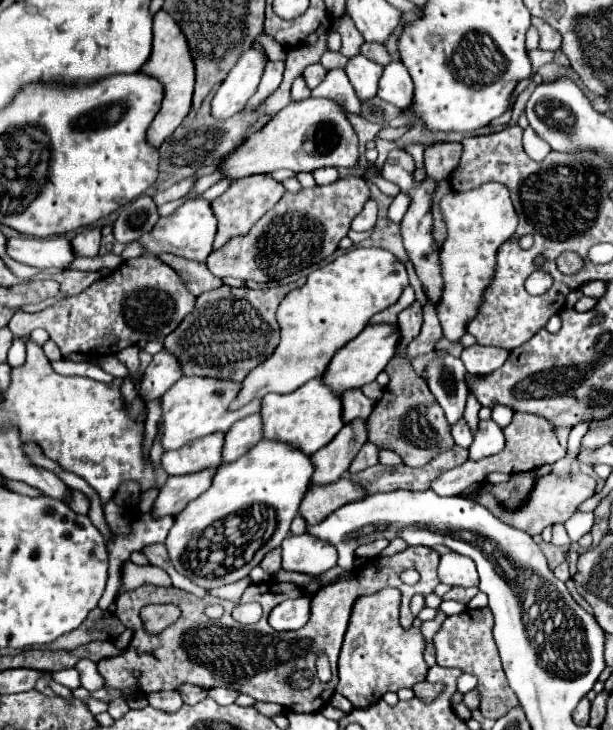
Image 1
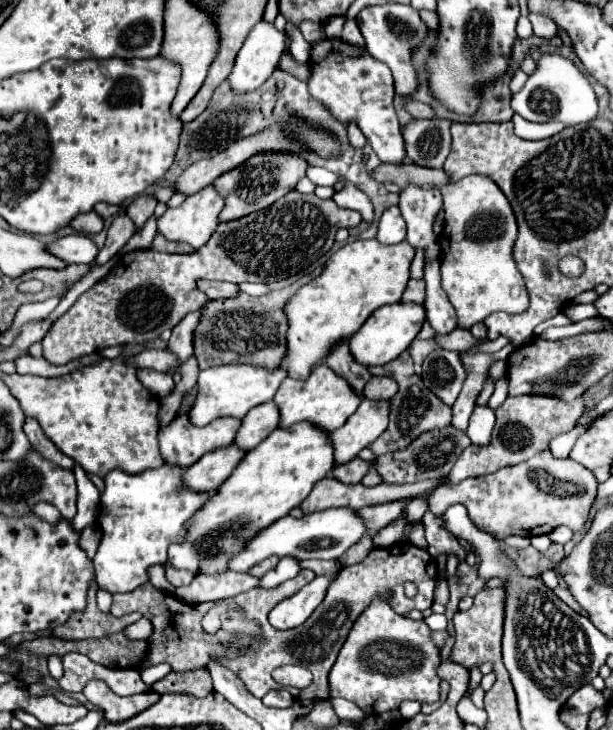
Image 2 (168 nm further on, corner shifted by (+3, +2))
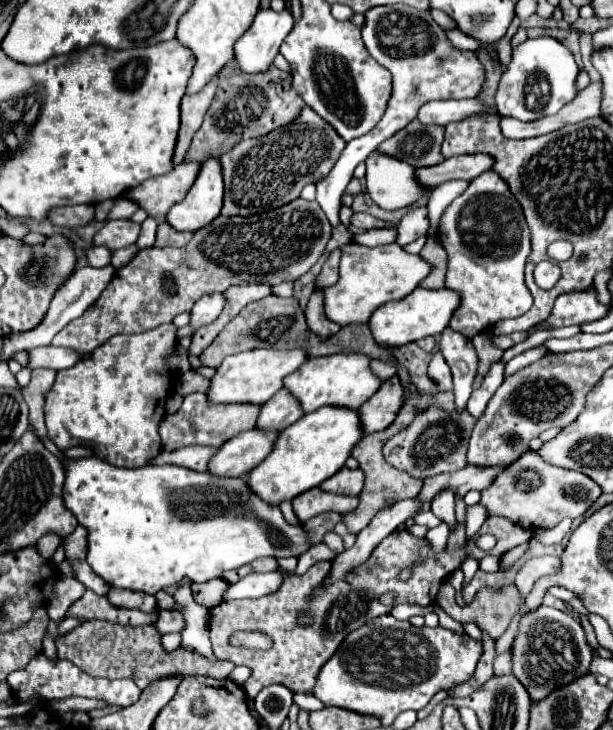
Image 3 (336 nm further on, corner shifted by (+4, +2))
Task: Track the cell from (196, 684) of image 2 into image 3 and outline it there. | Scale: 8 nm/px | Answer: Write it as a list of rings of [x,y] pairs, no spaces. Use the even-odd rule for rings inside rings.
[[[88,620],[82,626],[74,628],[72,632],[56,638],[58,658],[70,660],[78,668],[82,668],[90,676],[100,678],[130,678],[136,682],[140,690],[144,690],[150,682],[158,678],[166,678],[168,674],[182,674],[182,676],[212,676],[212,678],[228,678],[234,670],[234,662],[216,660],[210,662],[206,656],[198,654],[196,650],[176,648],[166,652],[160,640],[160,632],[156,626],[122,626],[112,624],[106,620]]]

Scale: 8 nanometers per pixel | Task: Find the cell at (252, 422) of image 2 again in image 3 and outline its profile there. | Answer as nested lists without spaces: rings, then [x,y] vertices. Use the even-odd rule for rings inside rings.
[[[282,388],[270,402],[262,404],[260,416],[258,416],[258,428],[270,428],[270,430],[284,430],[286,426],[298,422],[302,418],[302,406],[290,390]]]

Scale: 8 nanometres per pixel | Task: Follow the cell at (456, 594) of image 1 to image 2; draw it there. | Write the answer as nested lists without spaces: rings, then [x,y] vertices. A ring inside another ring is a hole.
[[[427,510],[423,514],[423,524],[425,524],[425,536],[429,542],[429,552],[431,554],[455,554],[459,562],[465,560],[467,550],[455,540],[451,538],[451,534],[443,534],[443,530],[439,530],[439,516],[431,514],[431,510]]]

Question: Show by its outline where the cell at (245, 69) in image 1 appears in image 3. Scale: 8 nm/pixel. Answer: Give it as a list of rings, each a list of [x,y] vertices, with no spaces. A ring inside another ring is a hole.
[[[272,8],[258,10],[252,26],[234,46],[240,68],[248,74],[268,70],[292,26],[294,16],[286,8],[282,12],[274,12]]]

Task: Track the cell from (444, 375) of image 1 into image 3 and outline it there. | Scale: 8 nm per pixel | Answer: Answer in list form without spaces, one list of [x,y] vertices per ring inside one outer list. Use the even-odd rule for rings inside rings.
[[[440,352],[434,354],[434,358],[428,366],[428,374],[430,374],[430,378],[434,378],[434,382],[438,382],[442,392],[452,390],[452,374],[450,374],[450,368],[448,368],[448,364]]]

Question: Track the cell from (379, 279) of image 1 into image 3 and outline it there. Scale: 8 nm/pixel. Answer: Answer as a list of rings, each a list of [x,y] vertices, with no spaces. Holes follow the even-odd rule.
[[[356,242],[342,246],[342,260],[340,260],[340,280],[324,288],[324,310],[326,316],[340,324],[362,324],[368,322],[376,308],[386,302],[402,300],[408,296],[428,274],[432,272],[432,264],[422,260],[420,256],[408,254],[398,244],[386,244],[368,248]]]

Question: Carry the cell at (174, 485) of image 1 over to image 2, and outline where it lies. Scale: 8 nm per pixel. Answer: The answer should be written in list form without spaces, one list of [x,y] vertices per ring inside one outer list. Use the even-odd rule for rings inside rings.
[[[235,444],[213,450],[199,458],[199,462],[195,462],[193,466],[185,468],[181,482],[191,492],[211,492],[221,486],[221,482],[231,474],[243,454],[245,452],[239,450]]]

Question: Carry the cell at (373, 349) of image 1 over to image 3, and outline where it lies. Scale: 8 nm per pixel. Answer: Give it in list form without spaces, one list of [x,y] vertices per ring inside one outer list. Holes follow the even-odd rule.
[[[416,288],[406,298],[398,302],[388,302],[386,306],[380,306],[372,318],[370,318],[370,330],[374,334],[374,340],[380,346],[402,346],[408,342],[416,342],[426,336],[438,336],[442,330],[446,330],[452,314],[460,308],[460,294],[450,288],[438,288],[438,290],[426,290]]]

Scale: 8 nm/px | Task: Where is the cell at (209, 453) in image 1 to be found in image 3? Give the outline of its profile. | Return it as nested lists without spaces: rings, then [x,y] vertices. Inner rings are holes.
[[[190,394],[184,398],[184,404],[176,414],[170,414],[160,422],[162,448],[164,450],[178,450],[178,448],[192,446],[192,444],[220,448],[232,436],[236,436],[244,430],[252,430],[256,426],[258,414],[260,414],[258,404],[230,404],[230,406],[210,404],[206,394]]]

